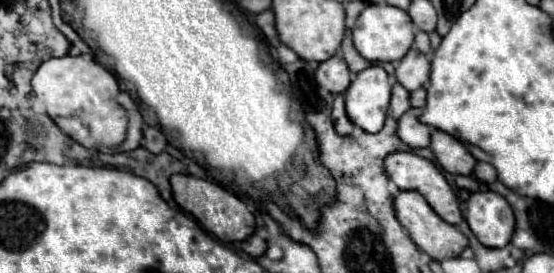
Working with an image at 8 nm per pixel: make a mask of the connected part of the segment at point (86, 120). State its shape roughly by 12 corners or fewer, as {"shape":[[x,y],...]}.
{"shape":[[92,56],[42,62],[48,116],[104,154],[140,146],[116,78]]}

